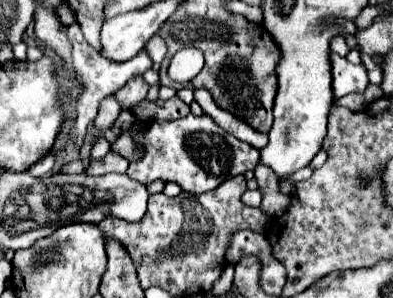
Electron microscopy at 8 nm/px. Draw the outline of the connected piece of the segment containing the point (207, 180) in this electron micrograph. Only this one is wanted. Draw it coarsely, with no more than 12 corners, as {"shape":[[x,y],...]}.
{"shape":[[211,117],[151,121],[127,175],[207,193],[259,151]]}

